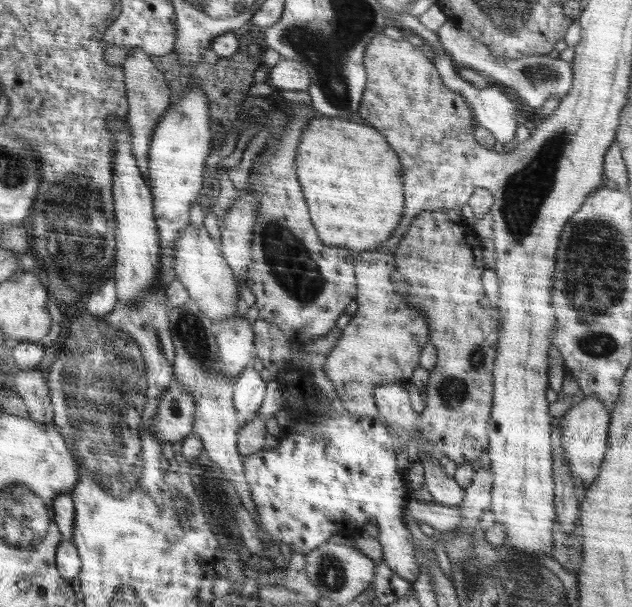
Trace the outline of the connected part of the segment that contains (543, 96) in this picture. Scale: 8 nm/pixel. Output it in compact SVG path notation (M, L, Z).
M449 21L440 26L437 34L442 47L451 57L451 64L456 68L475 69L487 75L495 83L515 90L515 97L524 111L529 114L540 113L549 99L557 97L561 100L572 91L575 73L572 71L572 65L566 63L561 57L552 58L549 54L523 56L518 59L493 56L479 38Z

